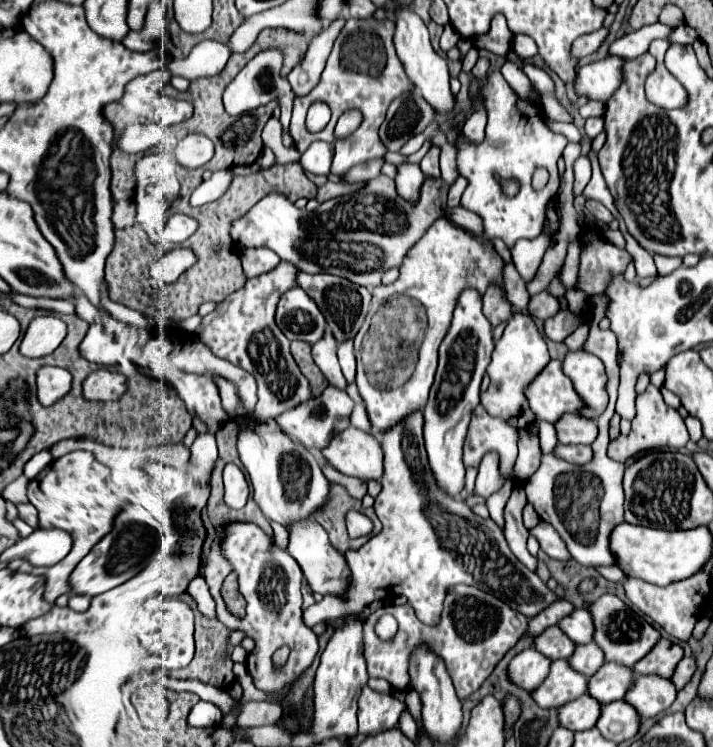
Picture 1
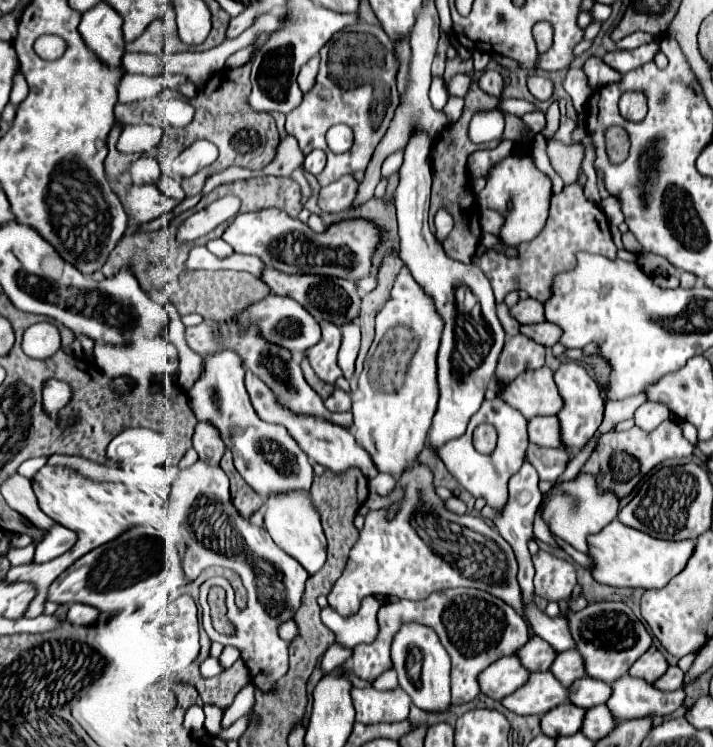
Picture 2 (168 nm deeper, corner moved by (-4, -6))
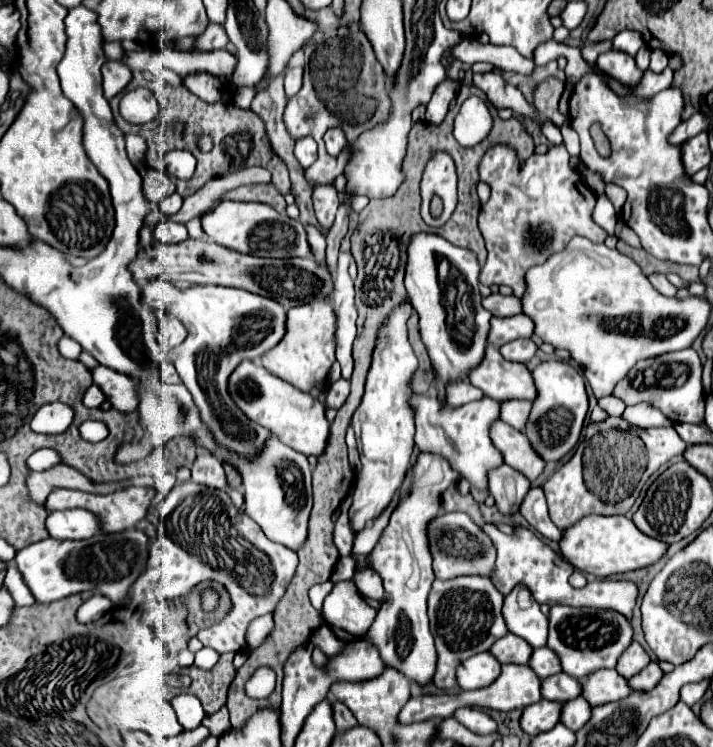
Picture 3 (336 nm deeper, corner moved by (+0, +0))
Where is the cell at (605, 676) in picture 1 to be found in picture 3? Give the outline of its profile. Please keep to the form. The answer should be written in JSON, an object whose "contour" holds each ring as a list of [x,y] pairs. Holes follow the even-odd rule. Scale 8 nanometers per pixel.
{"contour":[[[558,673],[558,675],[552,675],[552,677],[546,677],[542,679],[542,685],[540,685],[540,693],[544,699],[548,701],[558,701],[558,703],[564,703],[564,701],[570,701],[574,697],[580,695],[580,683],[566,677],[566,673]]]}

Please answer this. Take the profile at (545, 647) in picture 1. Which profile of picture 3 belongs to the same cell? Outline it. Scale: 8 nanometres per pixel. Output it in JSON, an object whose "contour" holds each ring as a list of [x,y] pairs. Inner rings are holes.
{"contour":[[[504,635],[502,639],[498,639],[492,647],[490,653],[500,661],[500,663],[518,663],[518,665],[526,665],[528,657],[530,657],[530,645],[526,645],[526,641],[514,637],[514,635]]]}

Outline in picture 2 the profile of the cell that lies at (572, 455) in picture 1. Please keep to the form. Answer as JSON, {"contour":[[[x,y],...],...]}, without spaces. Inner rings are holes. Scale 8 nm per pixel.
{"contour":[[[532,443],[526,449],[526,459],[536,467],[540,479],[550,481],[550,483],[554,483],[564,473],[570,461],[564,449],[548,449],[548,447],[532,445]]]}

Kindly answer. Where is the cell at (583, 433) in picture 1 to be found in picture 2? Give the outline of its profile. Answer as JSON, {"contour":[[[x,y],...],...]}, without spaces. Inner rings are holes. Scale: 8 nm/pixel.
{"contour":[[[538,417],[528,421],[528,437],[530,443],[540,447],[556,447],[556,449],[564,447],[558,417]]]}

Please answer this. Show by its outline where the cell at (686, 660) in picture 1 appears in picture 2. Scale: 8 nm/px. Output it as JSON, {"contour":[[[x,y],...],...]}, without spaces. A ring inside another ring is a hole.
{"contour":[[[670,655],[670,667],[666,671],[666,675],[662,675],[662,679],[658,679],[658,683],[654,683],[654,687],[662,689],[662,691],[676,691],[682,689],[684,685],[684,671],[678,667],[678,659],[674,655]]]}

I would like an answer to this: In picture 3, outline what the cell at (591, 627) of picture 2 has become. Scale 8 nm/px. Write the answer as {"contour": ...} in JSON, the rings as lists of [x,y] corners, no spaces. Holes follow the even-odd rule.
{"contour":[[[568,605],[550,607],[546,647],[558,655],[562,671],[578,681],[584,681],[590,673],[594,673],[594,669],[612,669],[630,643],[632,627],[626,617],[620,617],[620,613],[602,609],[578,609]]]}

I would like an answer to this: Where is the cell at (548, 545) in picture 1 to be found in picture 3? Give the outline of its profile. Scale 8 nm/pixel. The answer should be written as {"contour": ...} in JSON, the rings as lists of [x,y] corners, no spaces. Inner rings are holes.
{"contour":[[[602,397],[598,399],[598,405],[611,416],[622,416],[626,405],[622,405],[622,401],[618,401],[616,397]]]}

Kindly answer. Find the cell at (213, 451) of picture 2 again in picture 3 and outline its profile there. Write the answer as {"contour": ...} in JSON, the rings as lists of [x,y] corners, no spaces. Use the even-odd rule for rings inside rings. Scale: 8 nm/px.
{"contour":[[[204,449],[198,453],[198,457],[192,465],[192,479],[194,479],[194,483],[200,483],[200,485],[228,493],[230,499],[234,501],[234,505],[242,507],[242,493],[228,485],[222,463],[216,457],[210,457],[210,453],[206,453]]]}

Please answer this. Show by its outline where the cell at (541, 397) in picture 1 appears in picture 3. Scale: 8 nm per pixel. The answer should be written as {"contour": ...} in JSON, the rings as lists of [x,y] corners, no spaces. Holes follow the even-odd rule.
{"contour":[[[488,345],[484,359],[468,373],[468,381],[482,389],[486,397],[504,401],[508,397],[534,399],[534,381],[522,363],[508,361],[500,355],[498,347]]]}

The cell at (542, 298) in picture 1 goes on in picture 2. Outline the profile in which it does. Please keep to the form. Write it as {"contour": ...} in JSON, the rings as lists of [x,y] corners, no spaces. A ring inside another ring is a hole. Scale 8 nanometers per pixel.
{"contour":[[[526,299],[526,301],[520,301],[518,305],[514,305],[510,309],[512,317],[518,319],[522,325],[524,323],[544,323],[546,317],[544,317],[544,303],[538,303],[536,299]]]}

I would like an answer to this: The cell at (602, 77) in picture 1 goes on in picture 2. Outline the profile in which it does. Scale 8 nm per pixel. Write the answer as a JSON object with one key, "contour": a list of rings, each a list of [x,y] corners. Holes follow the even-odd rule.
{"contour":[[[570,67],[568,69],[568,75],[566,75],[566,81],[564,81],[564,89],[572,97],[576,111],[582,113],[586,109],[586,103],[590,99],[590,93],[592,93],[592,87],[588,83],[586,73],[582,69]]]}

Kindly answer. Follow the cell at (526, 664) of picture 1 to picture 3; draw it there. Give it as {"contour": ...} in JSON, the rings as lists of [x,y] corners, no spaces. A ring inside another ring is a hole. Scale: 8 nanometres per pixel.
{"contour":[[[478,653],[456,669],[456,679],[460,689],[480,689],[484,685],[490,685],[500,673],[500,663],[490,657],[490,653]]]}

